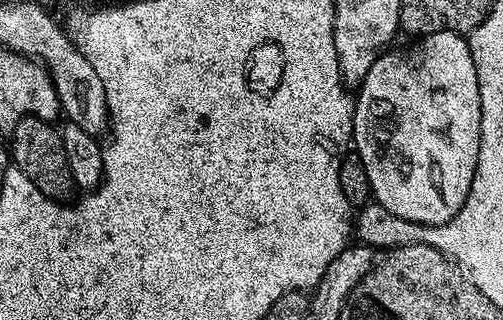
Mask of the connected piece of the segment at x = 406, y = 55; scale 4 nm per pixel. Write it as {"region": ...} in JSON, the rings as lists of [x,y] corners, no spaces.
{"region":[[[439,31],[433,35],[425,35],[413,47],[400,51],[397,55],[385,53],[374,65],[370,65],[370,73],[360,83],[358,94],[354,99],[352,112],[352,138],[355,154],[359,155],[362,165],[366,165],[370,195],[377,203],[392,214],[393,220],[405,219],[411,225],[421,227],[440,227],[448,223],[460,212],[466,197],[470,193],[470,185],[474,181],[474,169],[478,165],[478,145],[480,144],[480,122],[482,109],[478,97],[478,73],[474,69],[474,57],[470,57],[468,40],[458,31]]]}

